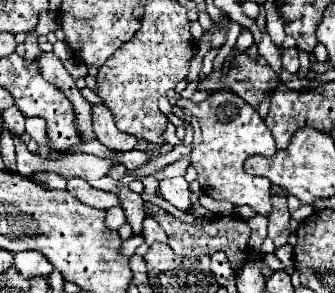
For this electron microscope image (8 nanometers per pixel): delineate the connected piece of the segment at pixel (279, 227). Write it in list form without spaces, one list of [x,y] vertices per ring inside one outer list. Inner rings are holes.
[[[273,196],[271,202],[273,202],[273,212],[269,216],[269,238],[279,248],[279,246],[287,244],[291,216],[289,216],[289,210],[287,210],[287,198]]]

